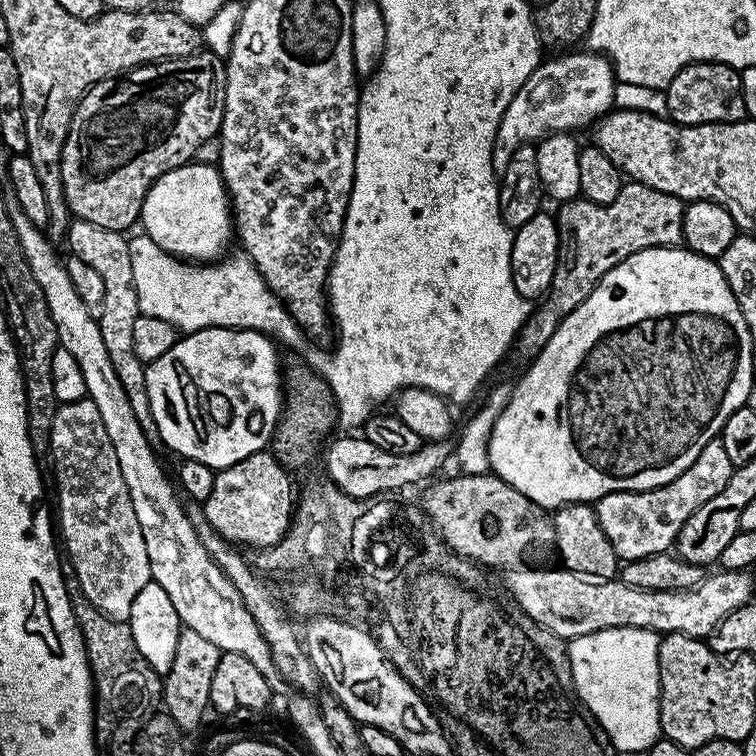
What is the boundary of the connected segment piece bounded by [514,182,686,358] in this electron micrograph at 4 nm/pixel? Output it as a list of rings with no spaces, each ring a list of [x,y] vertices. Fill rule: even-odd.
[[[635,182],[625,183],[618,198],[614,198],[614,202],[609,204],[595,204],[583,198],[563,201],[559,205],[560,212],[555,213],[560,245],[558,246],[558,266],[554,266],[552,286],[543,299],[535,305],[527,322],[520,327],[520,332],[514,341],[514,352],[525,358],[538,355],[554,334],[554,330],[558,330],[560,323],[591,294],[596,283],[610,270],[614,270],[618,262],[630,258],[630,254],[638,254],[638,250],[647,248],[670,248],[679,245],[684,239],[682,222],[685,207],[685,201],[678,199],[674,194],[662,194],[662,190],[654,190],[650,186]]]

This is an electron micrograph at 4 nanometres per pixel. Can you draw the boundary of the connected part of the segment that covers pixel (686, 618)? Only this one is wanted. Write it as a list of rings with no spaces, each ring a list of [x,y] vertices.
[[[520,566],[509,571],[507,595],[534,622],[567,642],[582,634],[594,634],[607,628],[645,628],[651,632],[667,634],[681,632],[687,636],[706,638],[735,608],[749,603],[752,580],[747,571],[717,571],[717,576],[705,575],[698,586],[687,592],[670,590],[638,590],[626,586],[619,578],[593,580],[569,572],[563,566]]]

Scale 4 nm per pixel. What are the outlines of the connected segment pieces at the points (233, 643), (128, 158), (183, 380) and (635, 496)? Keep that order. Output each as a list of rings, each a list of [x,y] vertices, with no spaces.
[[[14,199],[8,201],[8,214],[14,224],[14,234],[22,246],[22,254],[26,254],[30,274],[34,274],[38,286],[42,286],[42,294],[46,294],[46,306],[50,306],[50,318],[54,318],[54,330],[58,330],[59,347],[65,348],[74,362],[78,362],[82,379],[86,382],[86,397],[98,406],[98,415],[106,426],[106,434],[110,434],[122,479],[126,482],[126,490],[130,490],[130,502],[134,502],[138,526],[142,526],[142,542],[146,542],[154,583],[170,594],[170,602],[174,602],[174,610],[178,610],[178,618],[184,628],[194,630],[194,634],[202,634],[206,642],[214,642],[221,653],[242,654],[242,658],[250,658],[273,690],[280,690],[280,687],[285,687],[286,681],[280,675],[278,666],[274,666],[270,646],[258,628],[258,622],[254,622],[246,602],[242,602],[238,590],[234,590],[234,582],[222,574],[214,558],[210,558],[206,546],[202,546],[198,534],[194,534],[185,505],[180,505],[177,485],[168,481],[152,449],[153,441],[142,430],[138,417],[130,407],[130,398],[126,398],[126,390],[122,390],[122,382],[118,382],[118,374],[114,374],[114,366],[110,363],[110,353],[102,342],[97,313],[86,310],[86,302],[82,302],[78,290],[74,290],[74,282],[70,282],[67,263],[62,256],[60,260],[59,254],[52,249],[55,248],[53,241],[42,229],[34,226],[26,214],[22,214]]]
[[[207,50],[195,52],[192,56],[179,56],[177,60],[165,60],[155,64],[142,64],[133,68],[130,74],[112,76],[89,88],[83,98],[76,104],[76,109],[70,122],[70,130],[66,134],[66,142],[62,146],[62,190],[66,198],[66,206],[72,211],[73,217],[86,222],[94,222],[94,226],[102,226],[106,230],[127,233],[132,223],[140,220],[140,211],[144,205],[146,194],[150,186],[162,174],[180,168],[189,163],[192,156],[208,139],[215,137],[220,131],[220,123],[224,117],[224,103],[226,102],[226,74],[225,61],[221,57]]]
[[[203,328],[197,332],[190,332],[181,335],[162,358],[151,361],[145,367],[146,390],[150,398],[150,410],[156,423],[156,431],[159,439],[164,439],[164,444],[168,448],[173,448],[177,452],[177,457],[185,460],[197,460],[214,470],[234,466],[234,462],[242,462],[242,458],[250,458],[250,454],[265,451],[273,443],[273,436],[276,427],[280,423],[281,411],[285,405],[285,389],[282,387],[282,363],[280,356],[276,353],[277,345],[273,337],[262,333],[253,332],[250,328]]]
[[[717,438],[706,442],[696,461],[669,484],[645,492],[606,494],[595,501],[596,517],[602,530],[606,530],[606,538],[610,538],[610,546],[614,546],[617,557],[627,562],[669,551],[675,545],[676,536],[682,530],[686,518],[690,518],[698,506],[710,502],[710,498],[714,498],[714,494],[718,494],[722,486],[730,482],[732,470],[726,446],[722,446]]]

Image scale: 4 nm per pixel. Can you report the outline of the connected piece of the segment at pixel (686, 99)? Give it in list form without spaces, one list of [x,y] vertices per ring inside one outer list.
[[[687,64],[666,89],[667,119],[674,124],[733,124],[748,116],[740,72],[728,64]]]

